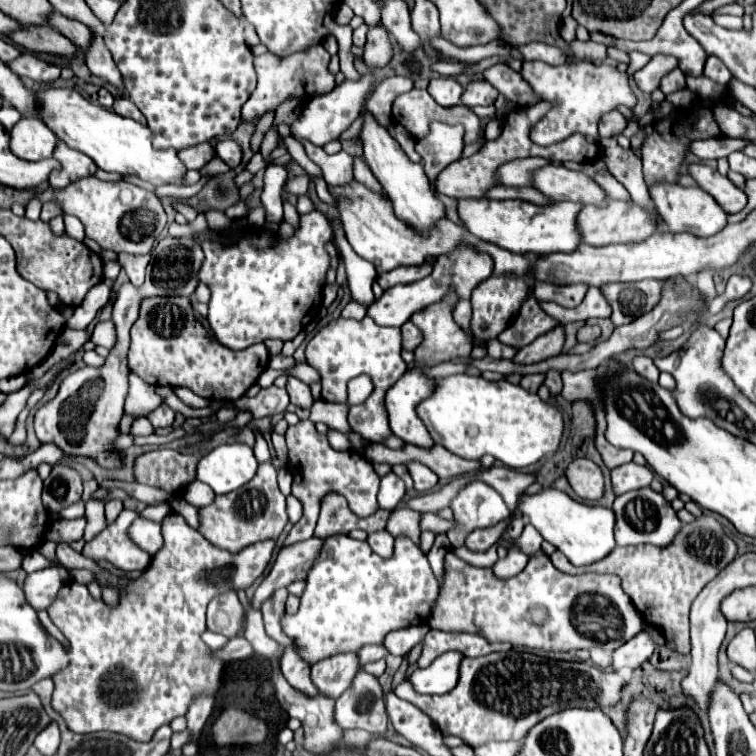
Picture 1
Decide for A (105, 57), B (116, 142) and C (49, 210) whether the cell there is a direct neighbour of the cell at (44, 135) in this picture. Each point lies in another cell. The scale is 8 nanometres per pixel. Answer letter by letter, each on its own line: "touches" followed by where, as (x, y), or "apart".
A: apart
B: touches (51, 129)
C: apart

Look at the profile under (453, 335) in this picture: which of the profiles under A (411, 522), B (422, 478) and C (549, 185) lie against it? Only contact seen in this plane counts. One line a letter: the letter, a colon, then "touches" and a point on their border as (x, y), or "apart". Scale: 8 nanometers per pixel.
A: apart
B: apart
C: apart

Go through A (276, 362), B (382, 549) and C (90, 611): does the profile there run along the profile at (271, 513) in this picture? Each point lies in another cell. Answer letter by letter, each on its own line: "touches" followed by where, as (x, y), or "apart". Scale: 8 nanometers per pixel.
A: apart
B: apart
C: touches (229, 550)

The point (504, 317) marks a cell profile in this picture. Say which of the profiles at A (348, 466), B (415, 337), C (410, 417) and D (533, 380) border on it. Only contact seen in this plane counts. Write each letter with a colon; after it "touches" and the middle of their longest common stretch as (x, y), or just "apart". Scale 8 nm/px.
A: apart
B: apart
C: apart
D: apart

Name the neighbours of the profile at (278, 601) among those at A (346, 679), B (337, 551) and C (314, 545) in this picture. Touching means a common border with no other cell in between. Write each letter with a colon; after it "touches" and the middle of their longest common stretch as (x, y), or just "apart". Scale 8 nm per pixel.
A: apart
B: touches (284, 631)
C: touches (270, 596)

